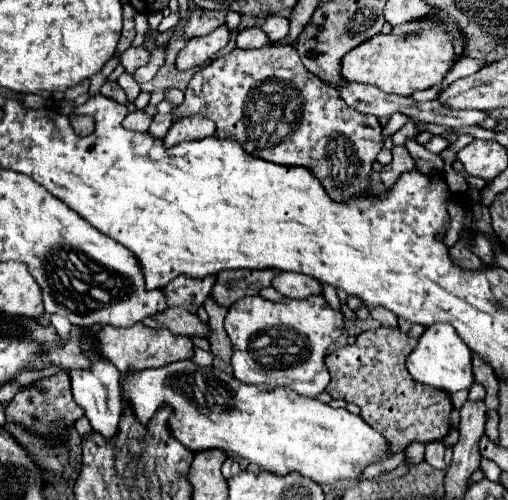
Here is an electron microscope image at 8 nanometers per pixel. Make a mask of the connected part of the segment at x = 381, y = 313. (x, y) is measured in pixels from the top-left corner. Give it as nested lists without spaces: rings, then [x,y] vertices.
[[[373,308],[373,312],[371,312],[371,318],[375,318],[381,326],[385,326],[385,328],[397,328],[399,324],[397,324],[397,316],[393,314],[393,312],[389,312],[387,308]]]

